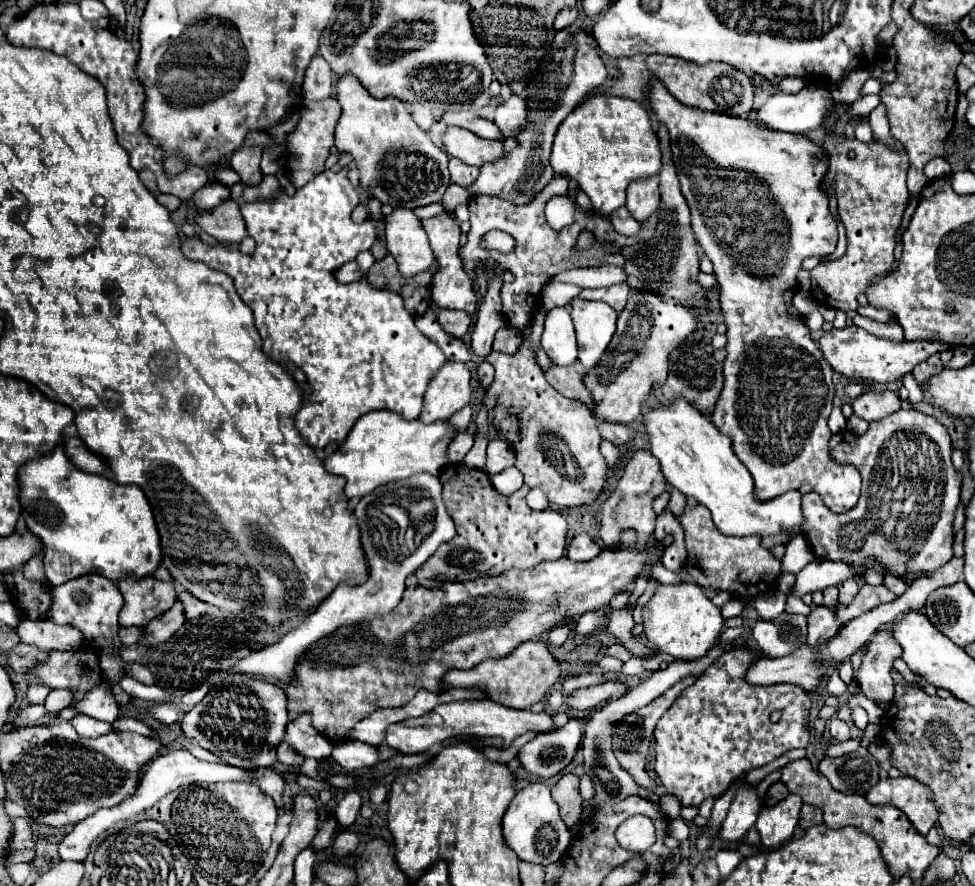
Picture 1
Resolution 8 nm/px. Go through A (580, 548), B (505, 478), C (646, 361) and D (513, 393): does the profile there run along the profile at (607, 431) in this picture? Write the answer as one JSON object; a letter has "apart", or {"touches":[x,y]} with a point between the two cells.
{"A":"apart","B":"apart","C":{"touches":[616,422]},"D":{"touches":[599,431]}}

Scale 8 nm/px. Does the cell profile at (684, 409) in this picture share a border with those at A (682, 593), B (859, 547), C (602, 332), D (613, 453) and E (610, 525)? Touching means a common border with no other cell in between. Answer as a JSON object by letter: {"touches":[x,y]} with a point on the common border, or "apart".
{"A":"apart","B":{"touches":[802,512]},"C":"apart","D":"apart","E":{"touches":[660,466]}}

